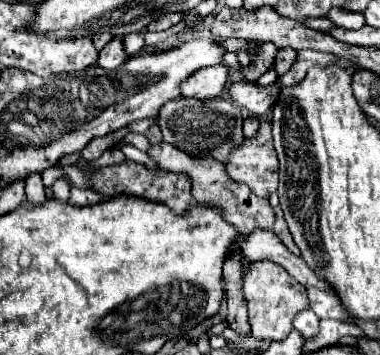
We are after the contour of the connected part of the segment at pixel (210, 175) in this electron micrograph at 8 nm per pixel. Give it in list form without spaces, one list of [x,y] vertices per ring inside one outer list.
[[[161,143],[161,145],[151,145],[149,155],[159,163],[159,167],[163,171],[173,171],[173,173],[187,173],[193,181],[193,197],[199,201],[199,205],[205,207],[215,207],[221,211],[221,215],[233,223],[238,232],[243,238],[247,237],[256,229],[273,230],[275,223],[275,211],[269,205],[269,199],[261,199],[257,197],[247,185],[233,181],[227,175],[227,169],[223,163],[205,157],[189,157],[187,153],[181,153],[179,149],[175,149],[173,145]]]

